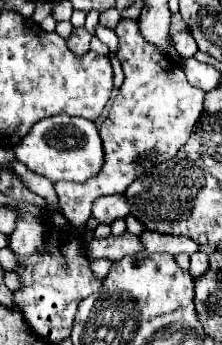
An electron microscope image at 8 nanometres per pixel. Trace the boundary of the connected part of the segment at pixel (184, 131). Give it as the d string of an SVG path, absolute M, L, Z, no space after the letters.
M120 20L116 26L120 40L118 60L124 68L124 84L114 98L108 118L100 126L100 138L104 146L104 164L100 174L92 176L84 184L56 182L56 194L60 212L72 226L84 226L92 214L92 202L100 196L124 192L136 178L172 158L180 146L192 134L192 126L202 114L204 92L194 88L176 62L164 58L160 50L140 38L136 20Z

